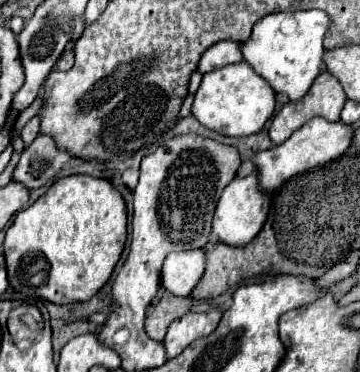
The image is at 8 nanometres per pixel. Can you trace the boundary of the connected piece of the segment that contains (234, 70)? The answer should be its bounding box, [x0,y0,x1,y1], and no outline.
[193,62,275,136]

